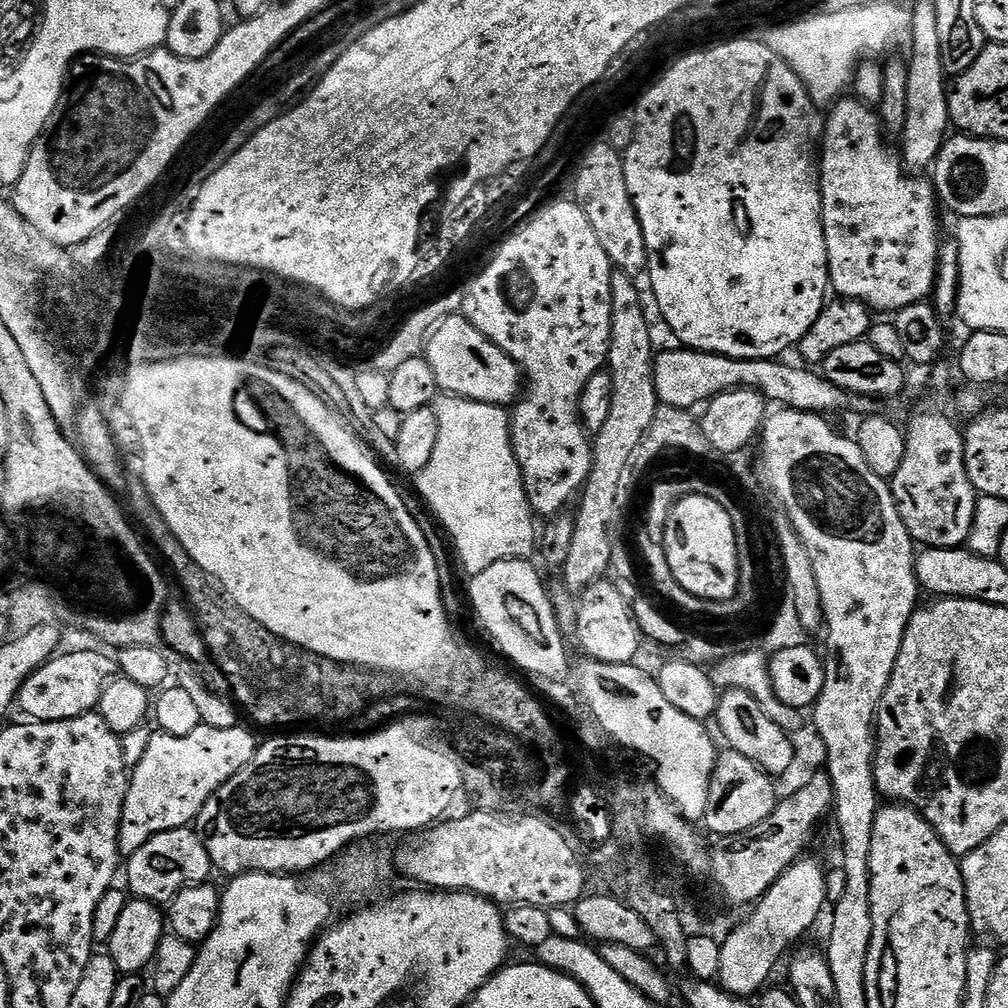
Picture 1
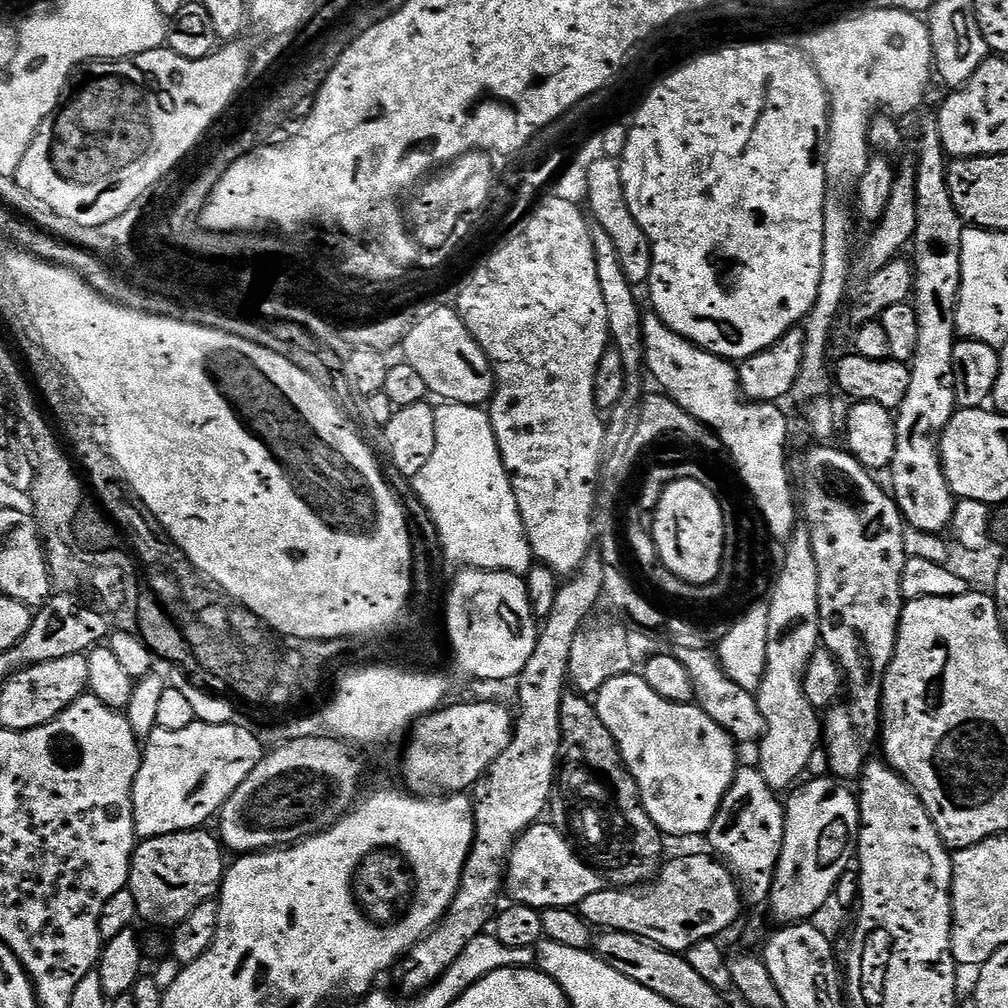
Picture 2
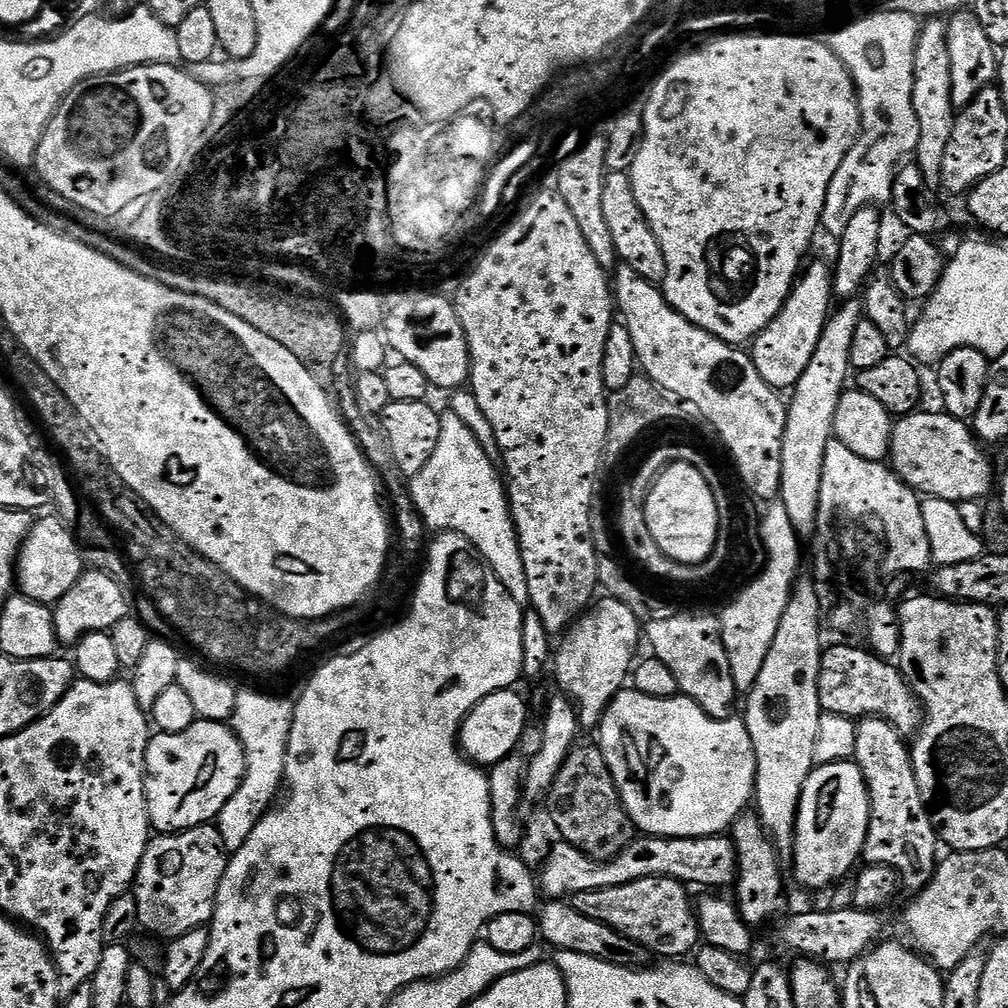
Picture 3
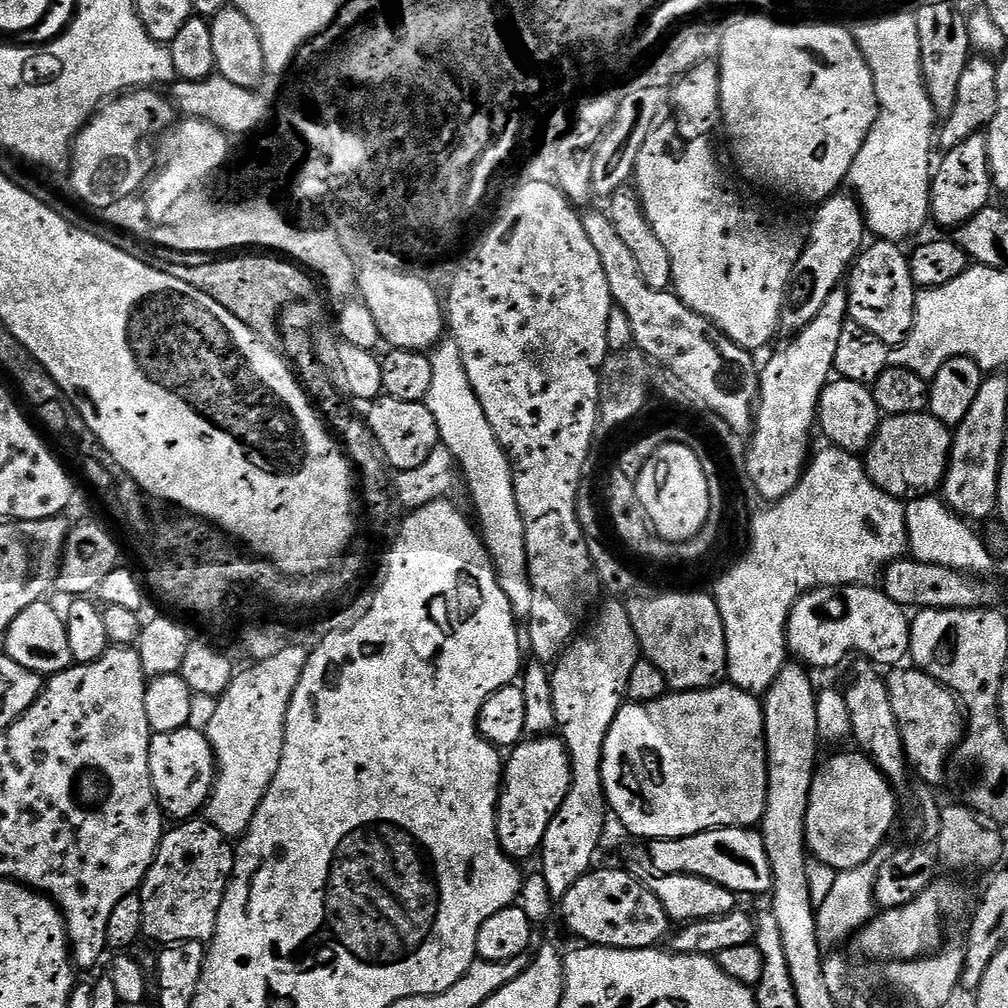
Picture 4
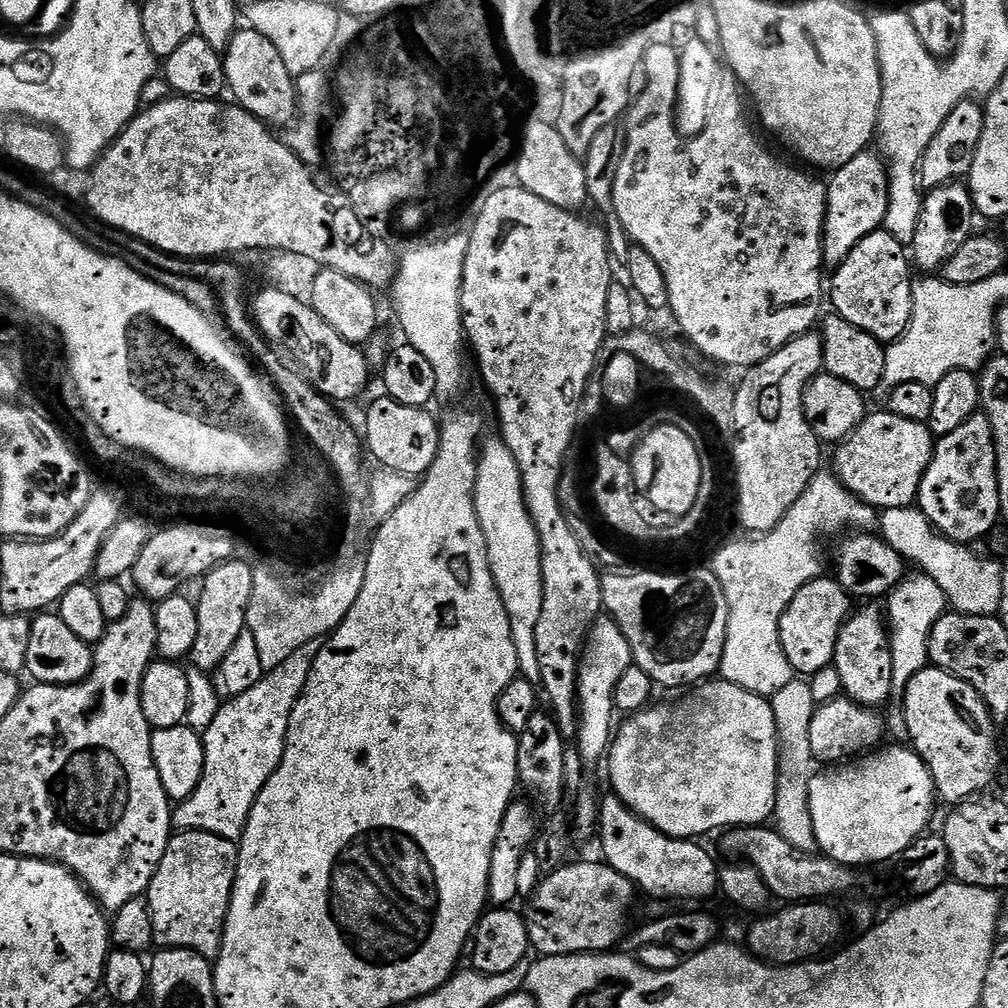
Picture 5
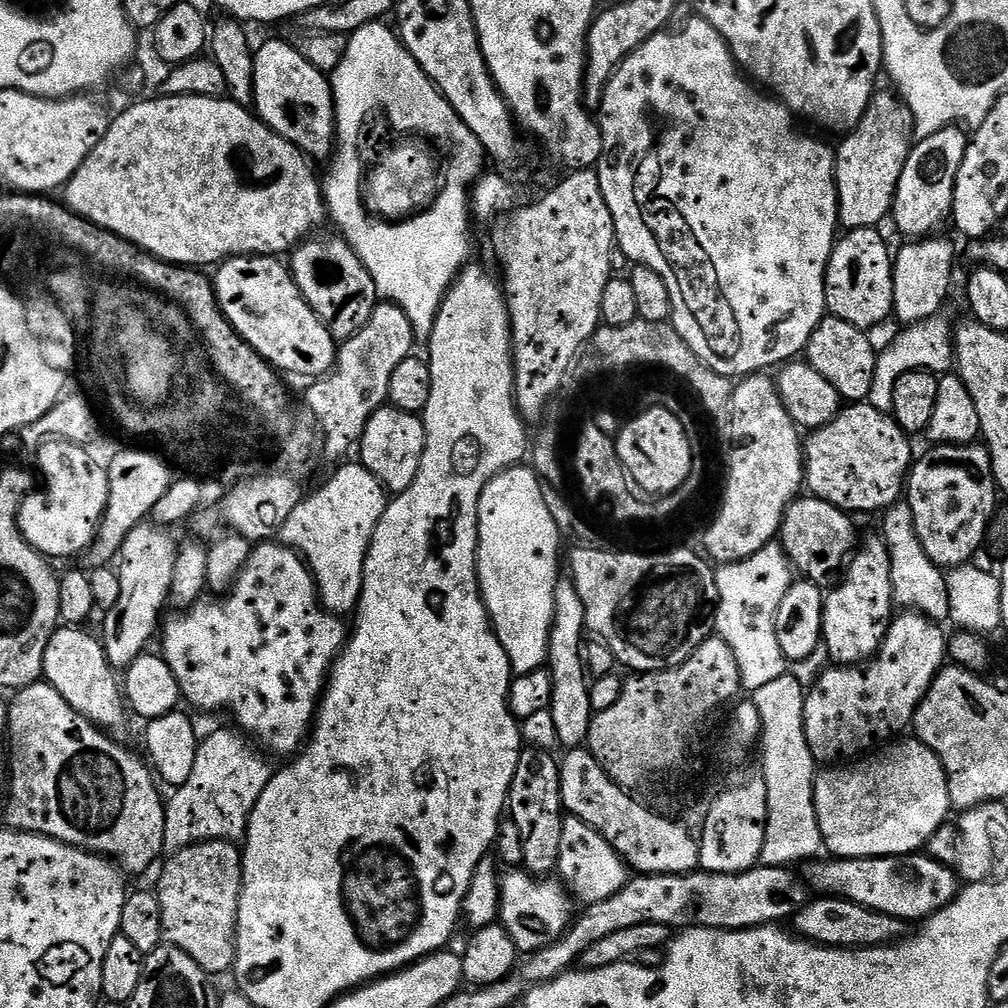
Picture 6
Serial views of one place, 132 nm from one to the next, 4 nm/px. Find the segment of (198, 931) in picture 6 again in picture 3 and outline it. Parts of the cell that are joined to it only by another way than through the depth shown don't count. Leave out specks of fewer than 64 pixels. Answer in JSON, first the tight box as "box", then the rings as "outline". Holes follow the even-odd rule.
{"box":[130,824,229,941],"outline":[[[212,824],[153,835],[130,889],[138,902],[139,927],[169,941],[195,928],[211,925],[218,886],[229,859],[220,830]]]}

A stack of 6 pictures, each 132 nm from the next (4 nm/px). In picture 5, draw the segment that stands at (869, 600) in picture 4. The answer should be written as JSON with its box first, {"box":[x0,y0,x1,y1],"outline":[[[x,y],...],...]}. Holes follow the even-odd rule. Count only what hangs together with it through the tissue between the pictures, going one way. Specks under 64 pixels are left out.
{"box":[779,576,854,678],"outline":[[[821,576],[799,588],[779,624],[784,653],[797,675],[810,678],[833,663],[837,636],[853,611],[852,604],[854,602],[849,593],[830,576]]]}

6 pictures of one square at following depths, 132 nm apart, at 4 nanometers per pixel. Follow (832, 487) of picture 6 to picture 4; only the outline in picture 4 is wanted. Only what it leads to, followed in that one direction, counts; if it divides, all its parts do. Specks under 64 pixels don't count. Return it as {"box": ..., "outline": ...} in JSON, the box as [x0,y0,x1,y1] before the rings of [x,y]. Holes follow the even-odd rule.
{"box":[866,412,952,498],"outline":[[[928,412],[881,419],[872,445],[866,450],[868,476],[883,492],[897,498],[919,498],[935,493],[948,473],[952,438],[949,425]]]}

